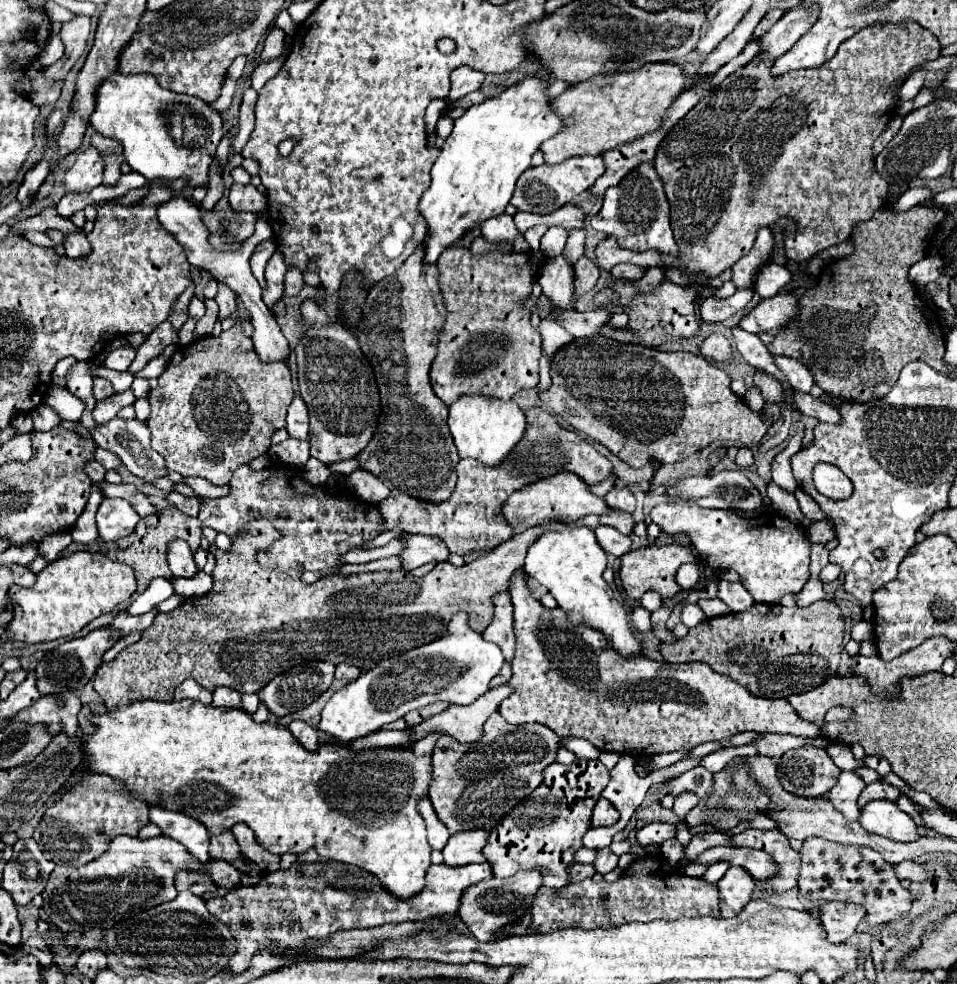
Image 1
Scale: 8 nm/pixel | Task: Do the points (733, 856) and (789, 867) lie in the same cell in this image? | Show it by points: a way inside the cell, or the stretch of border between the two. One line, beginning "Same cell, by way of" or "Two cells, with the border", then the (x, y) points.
Two cells, with the border (730, 844), (738, 848), (746, 847), (761, 850), (769, 854), (770, 858), (773, 858), (775, 874), (761, 882)

